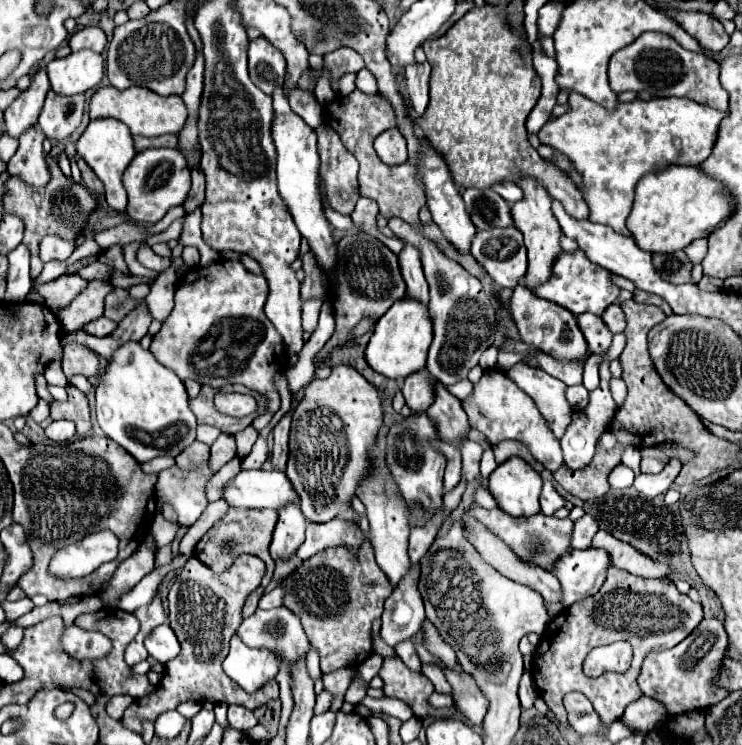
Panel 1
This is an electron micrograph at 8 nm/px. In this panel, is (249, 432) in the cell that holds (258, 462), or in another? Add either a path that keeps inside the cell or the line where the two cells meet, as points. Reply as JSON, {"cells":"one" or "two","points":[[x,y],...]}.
{"cells":"two","points":[[241,458],[248,456],[251,453],[251,450],[253,449],[253,444],[255,444],[257,438],[260,436]]}

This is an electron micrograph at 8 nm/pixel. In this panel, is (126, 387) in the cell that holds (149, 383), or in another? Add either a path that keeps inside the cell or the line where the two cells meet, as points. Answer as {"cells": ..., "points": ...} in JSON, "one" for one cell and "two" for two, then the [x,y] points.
{"cells":"one","points":[[138,385]]}

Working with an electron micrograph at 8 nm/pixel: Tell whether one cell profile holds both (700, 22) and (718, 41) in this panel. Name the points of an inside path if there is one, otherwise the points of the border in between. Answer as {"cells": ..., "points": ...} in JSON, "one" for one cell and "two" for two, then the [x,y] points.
{"cells":"one","points":[[705,35]]}

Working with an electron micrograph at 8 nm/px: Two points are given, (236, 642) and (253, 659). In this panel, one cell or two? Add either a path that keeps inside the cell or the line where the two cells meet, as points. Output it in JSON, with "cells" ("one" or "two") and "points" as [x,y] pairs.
{"cells":"one","points":[[244,651]]}

